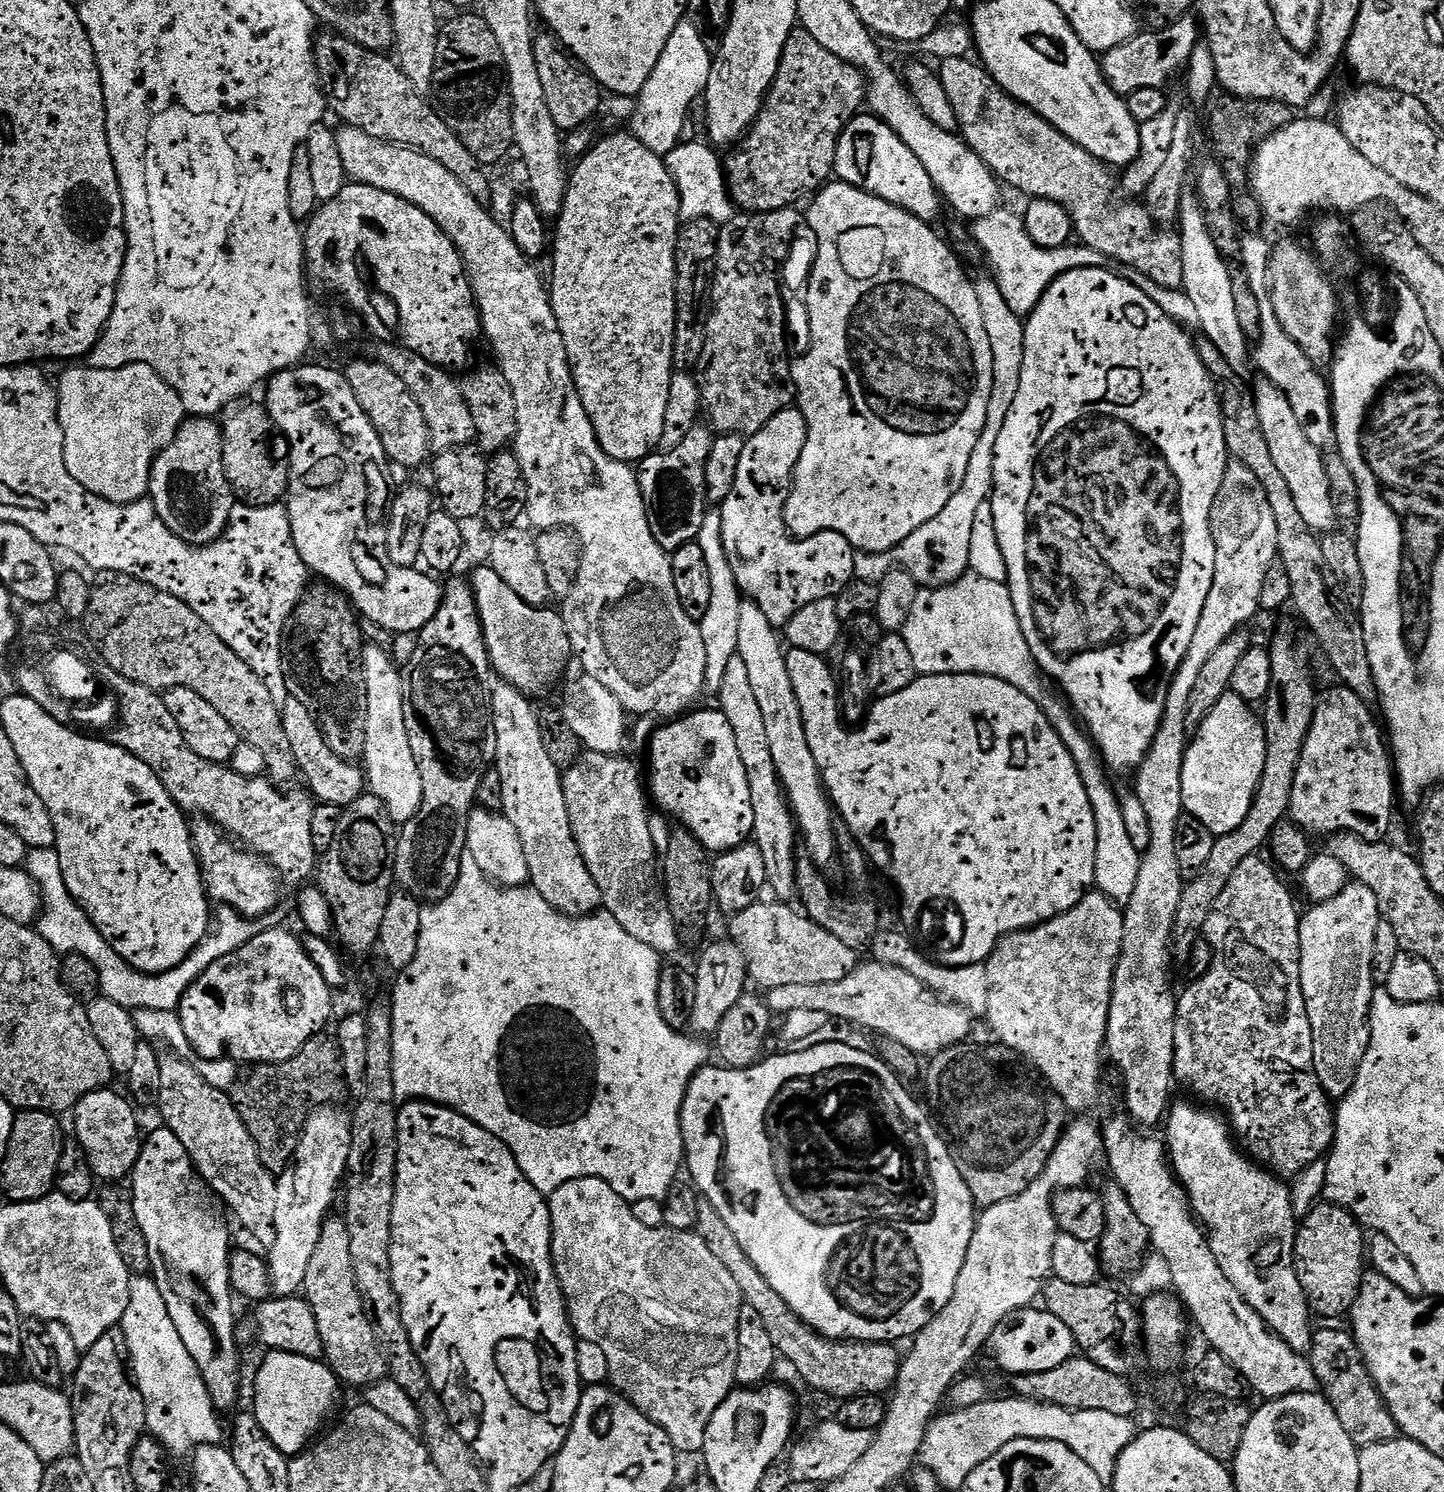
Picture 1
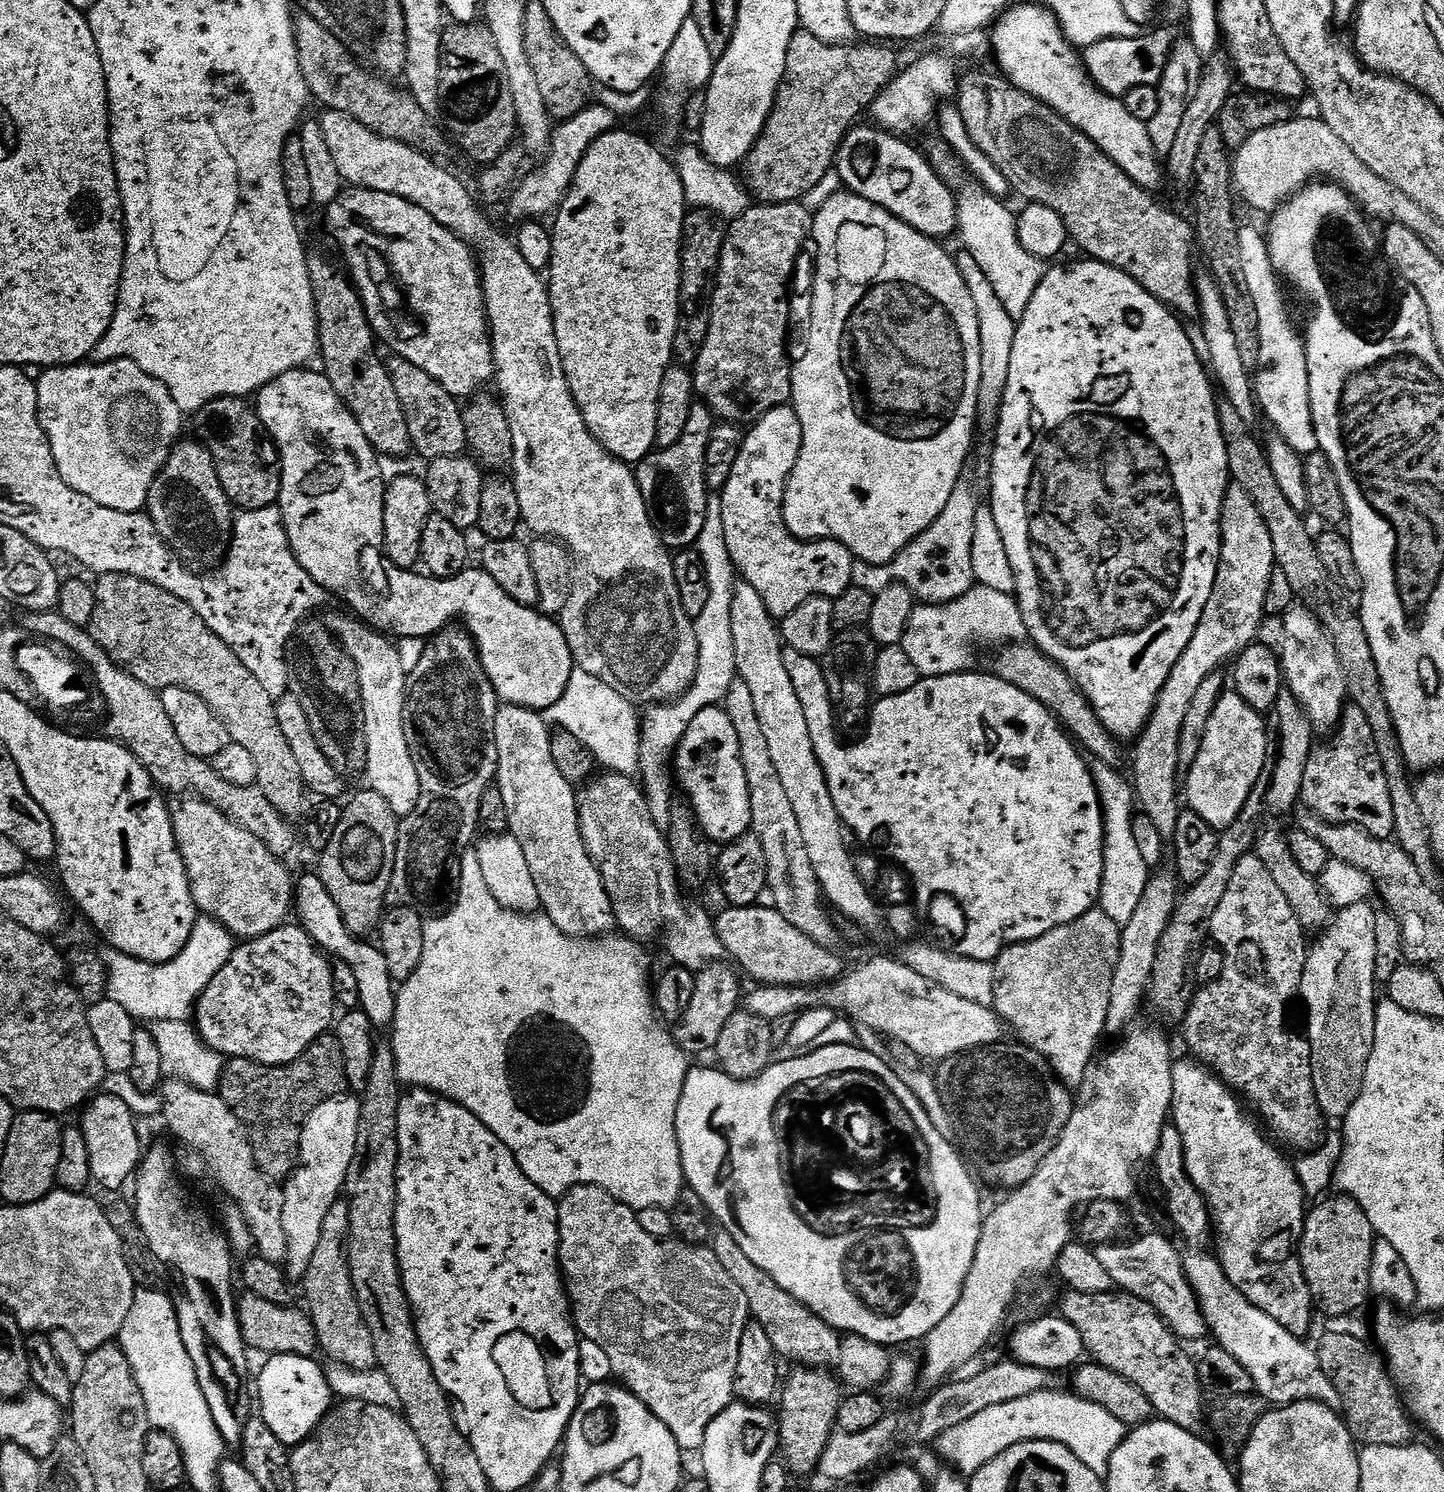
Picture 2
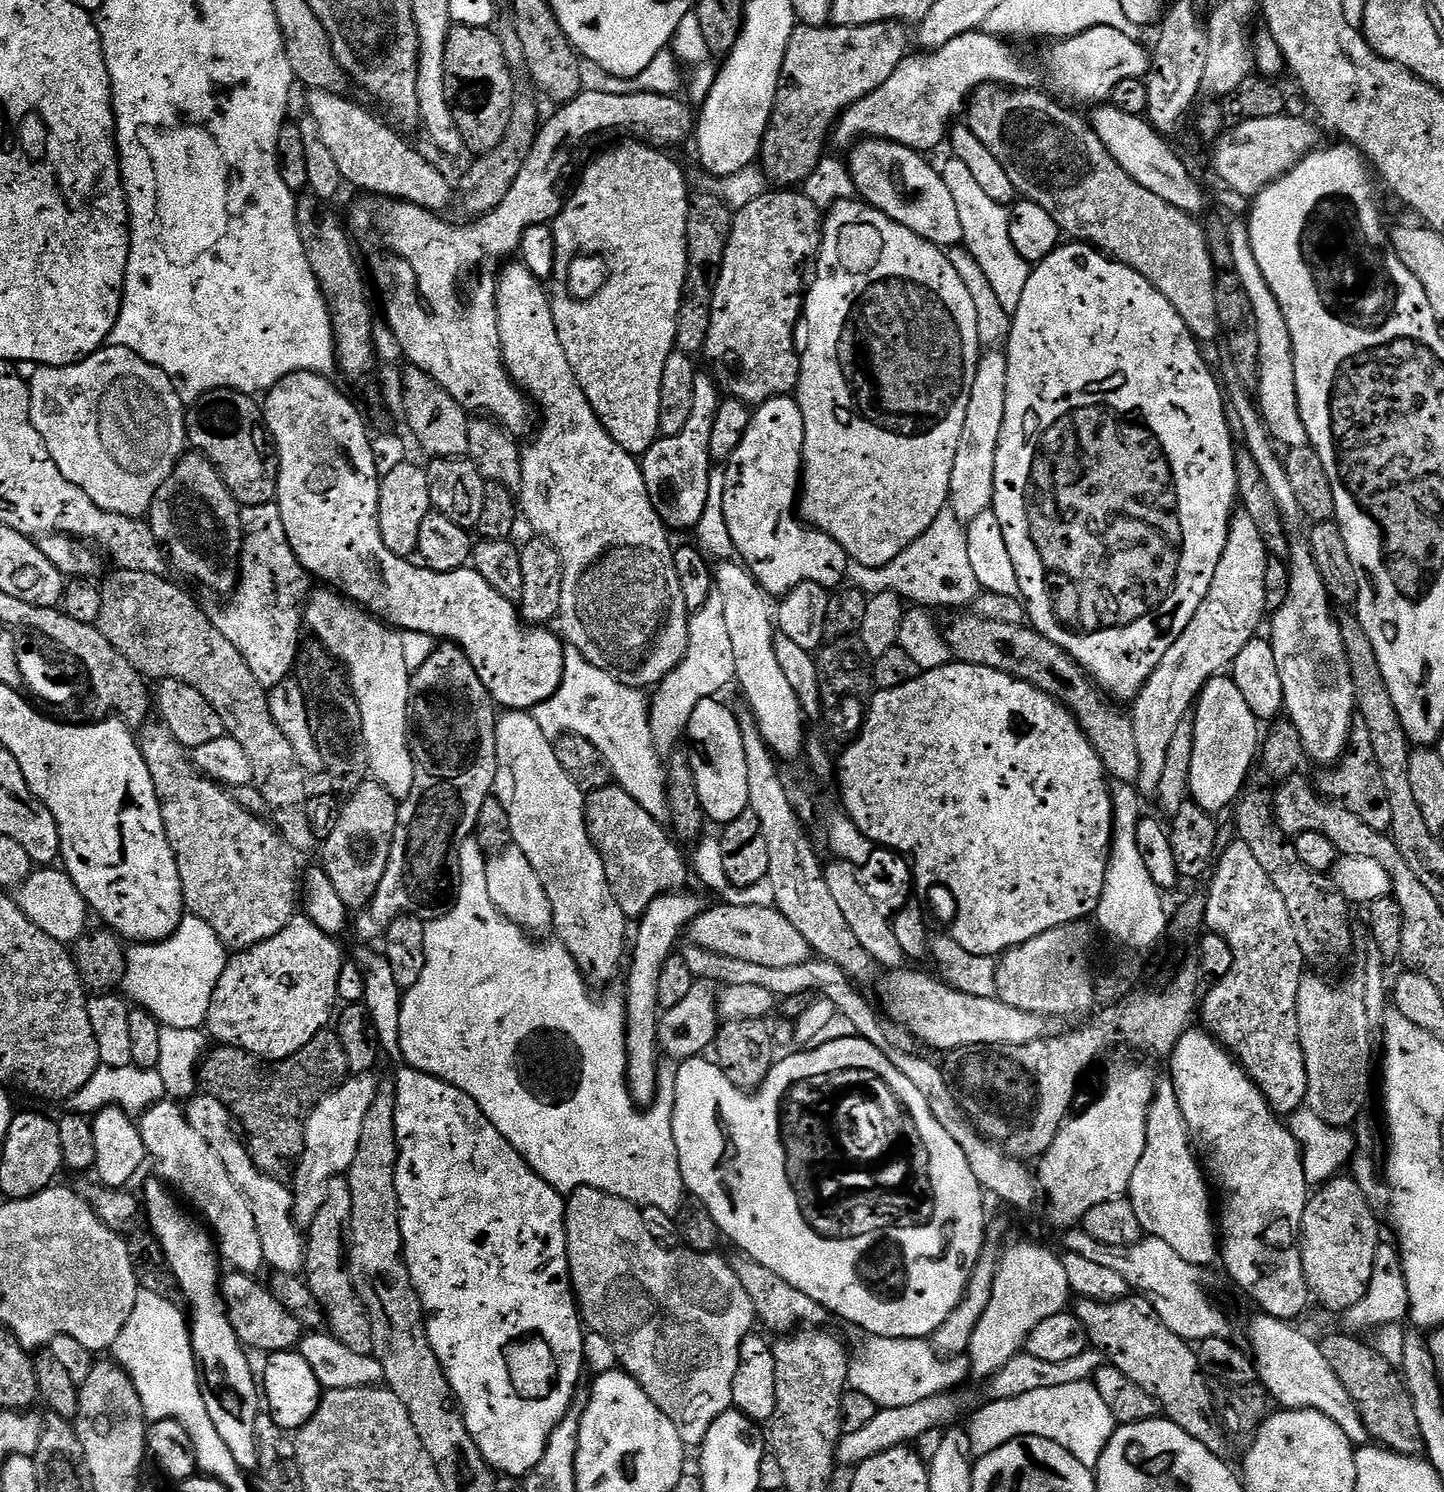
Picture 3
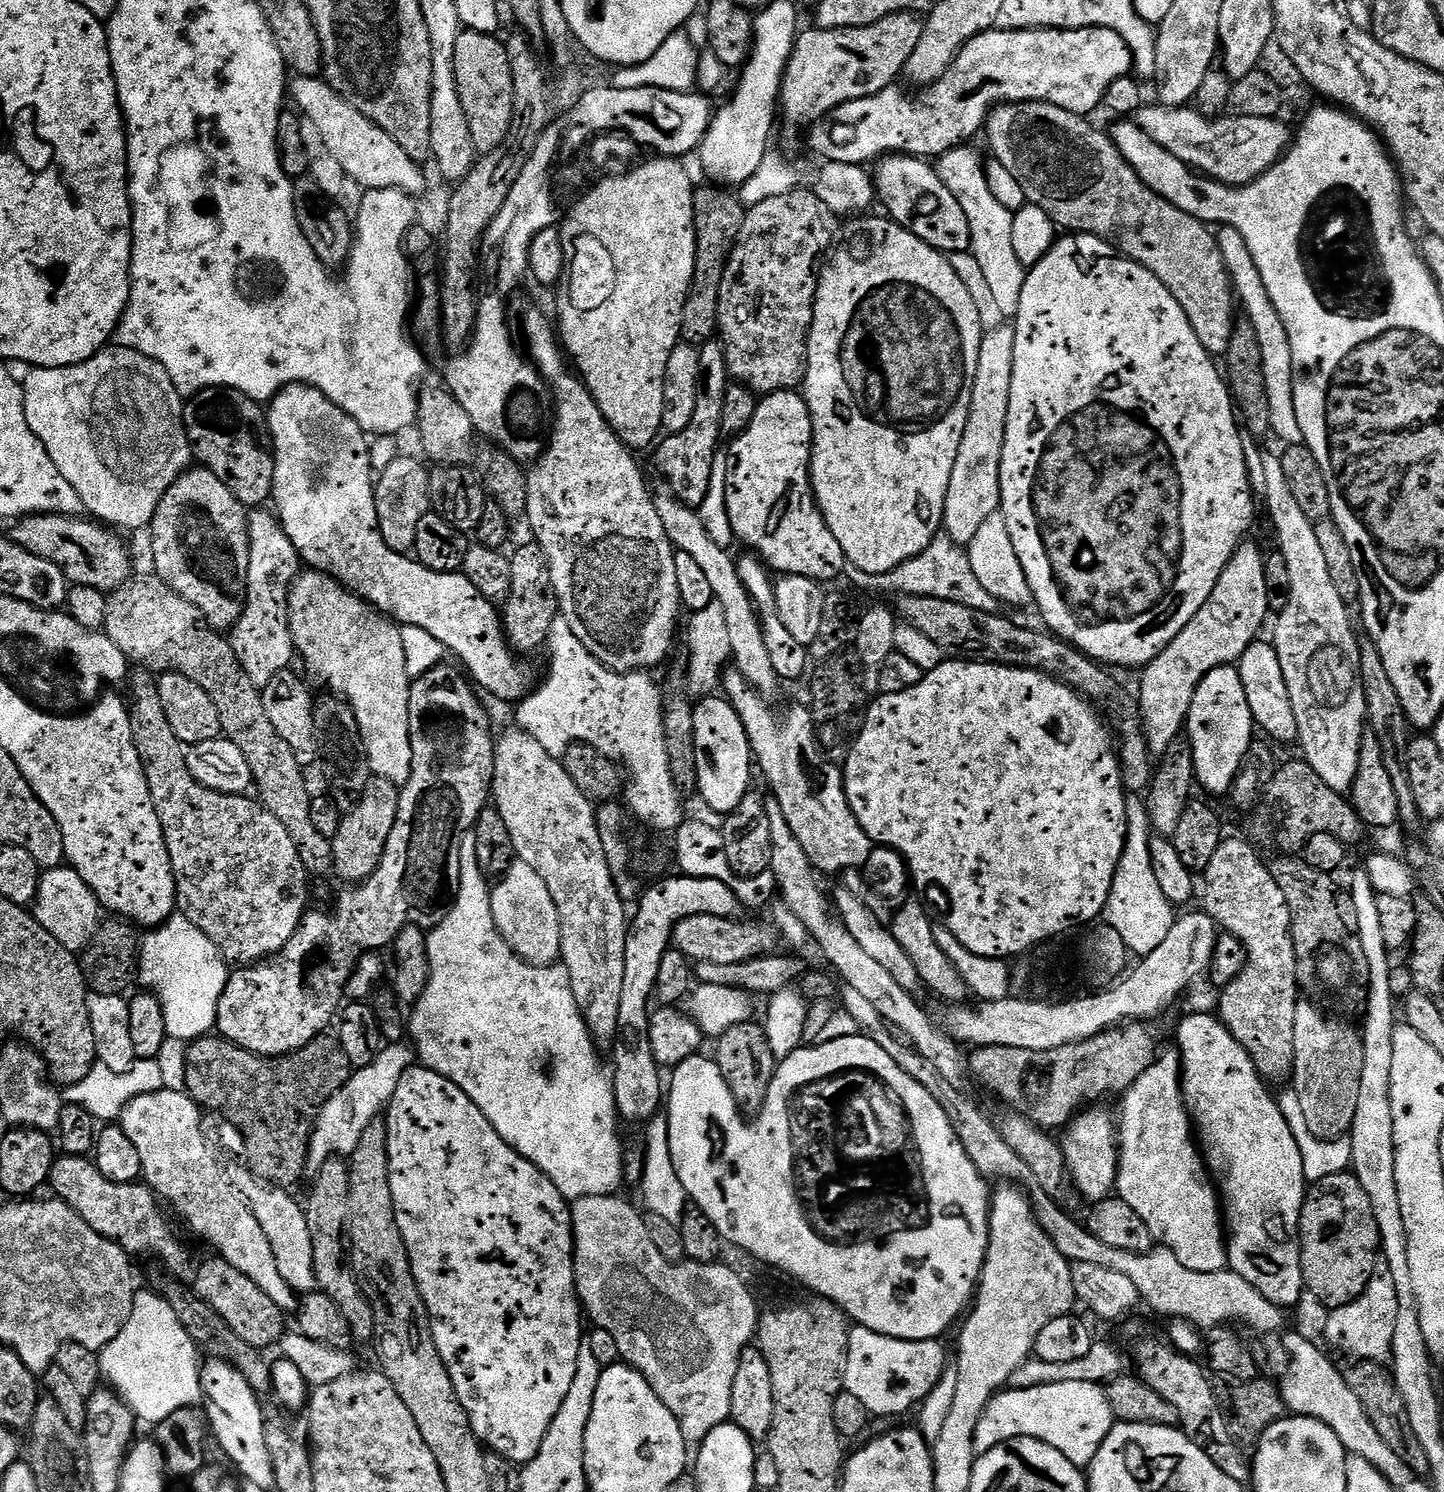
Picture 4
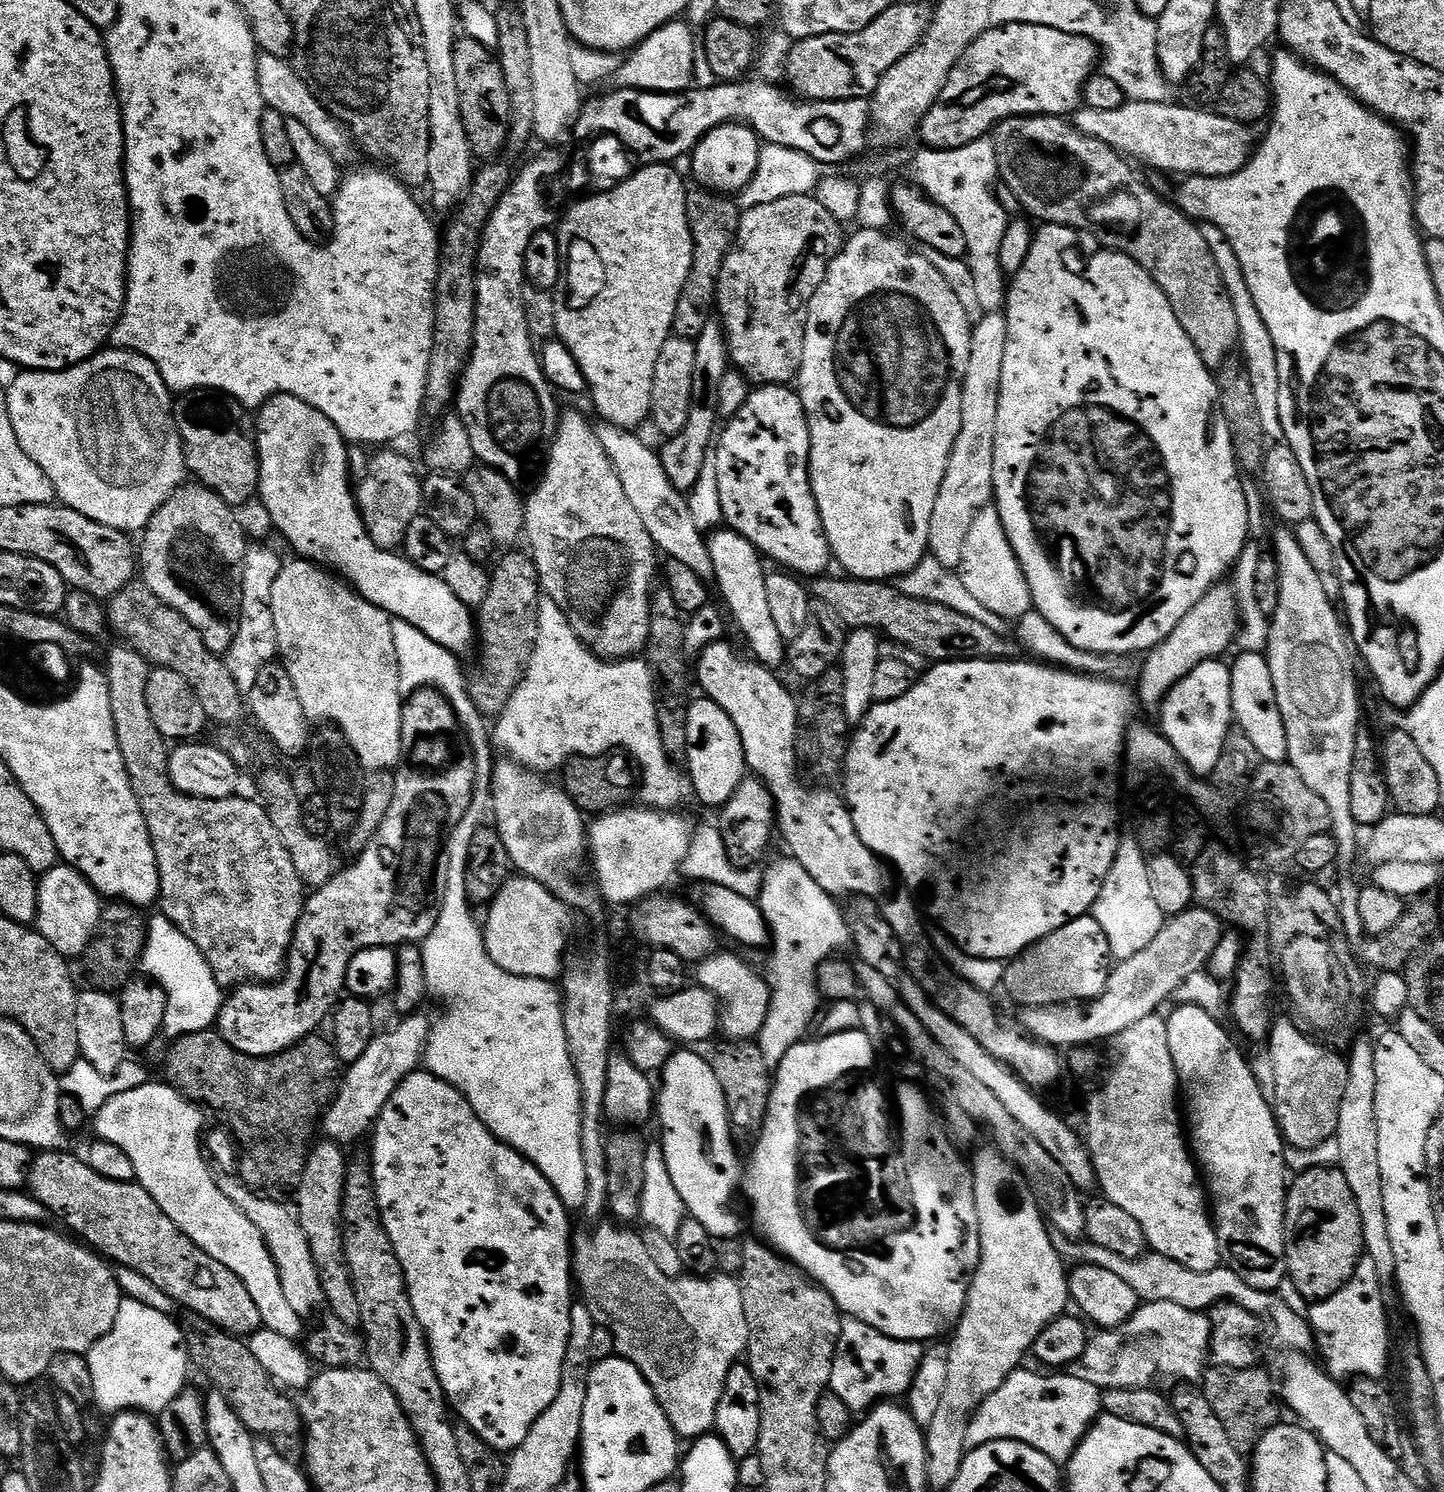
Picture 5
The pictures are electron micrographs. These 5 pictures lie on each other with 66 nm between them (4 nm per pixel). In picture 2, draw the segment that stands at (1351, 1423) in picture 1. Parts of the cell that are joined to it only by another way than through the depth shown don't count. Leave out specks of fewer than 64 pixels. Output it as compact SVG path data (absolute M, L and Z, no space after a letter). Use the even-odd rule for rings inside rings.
M1328 1332L1321 1338L1320 1344L1315 1345L1318 1362L1338 1392L1338 1408L1343 1420L1360 1446L1402 1446L1413 1443L1414 1421L1388 1373L1383 1355L1369 1344L1348 1332Z

